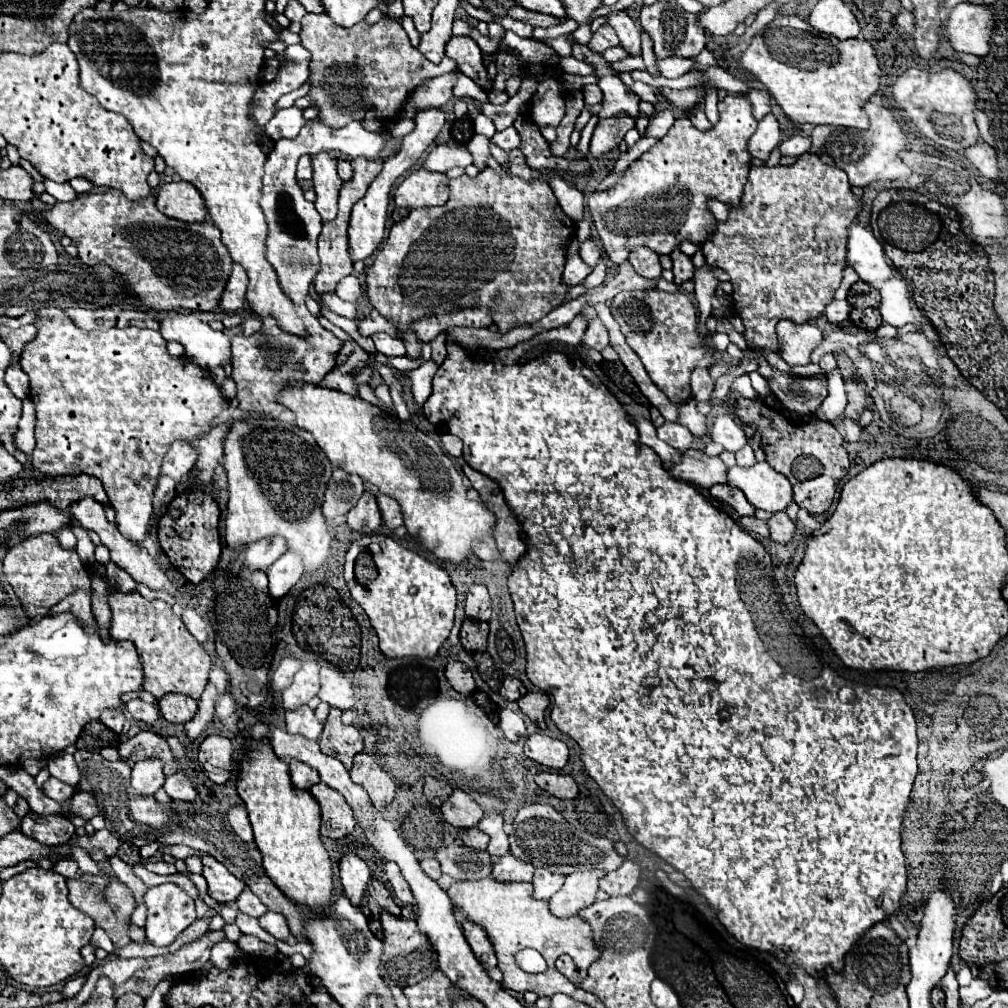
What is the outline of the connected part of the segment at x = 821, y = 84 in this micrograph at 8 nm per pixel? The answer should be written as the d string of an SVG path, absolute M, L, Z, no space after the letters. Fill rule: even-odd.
M769 26L763 34L755 34L747 50L741 52L739 64L753 74L765 90L777 100L785 116L795 124L833 124L849 128L867 128L869 118L861 106L877 92L881 68L875 58L875 52L865 40L837 40L815 30L795 30L791 26Z

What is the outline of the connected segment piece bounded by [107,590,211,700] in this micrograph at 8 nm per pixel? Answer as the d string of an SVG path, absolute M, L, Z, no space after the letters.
M119 592L107 594L111 606L111 626L109 634L117 642L133 642L143 664L143 690L151 692L157 700L165 694L179 692L199 700L209 678L211 660L203 646L189 634L173 608L163 600L147 600L139 592Z

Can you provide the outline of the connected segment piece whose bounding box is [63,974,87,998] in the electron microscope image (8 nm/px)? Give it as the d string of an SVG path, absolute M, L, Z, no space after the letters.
M79 974L79 976L71 978L71 980L65 984L65 988L63 988L63 998L75 996L75 994L81 990L81 986L85 984L85 980L87 980L87 974Z

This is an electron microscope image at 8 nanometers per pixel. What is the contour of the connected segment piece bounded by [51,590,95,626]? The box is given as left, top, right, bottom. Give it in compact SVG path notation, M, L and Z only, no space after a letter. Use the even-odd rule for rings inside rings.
M77 590L69 598L61 600L57 606L51 608L51 612L69 612L69 614L75 614L75 618L83 626L93 626L93 622L95 622L93 612L91 612L91 596L87 592L83 592L83 590Z

